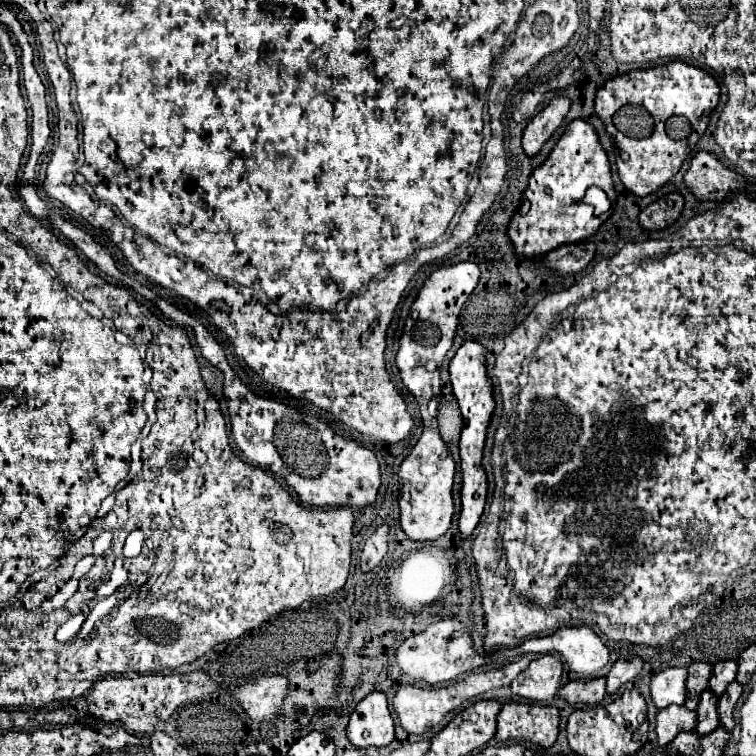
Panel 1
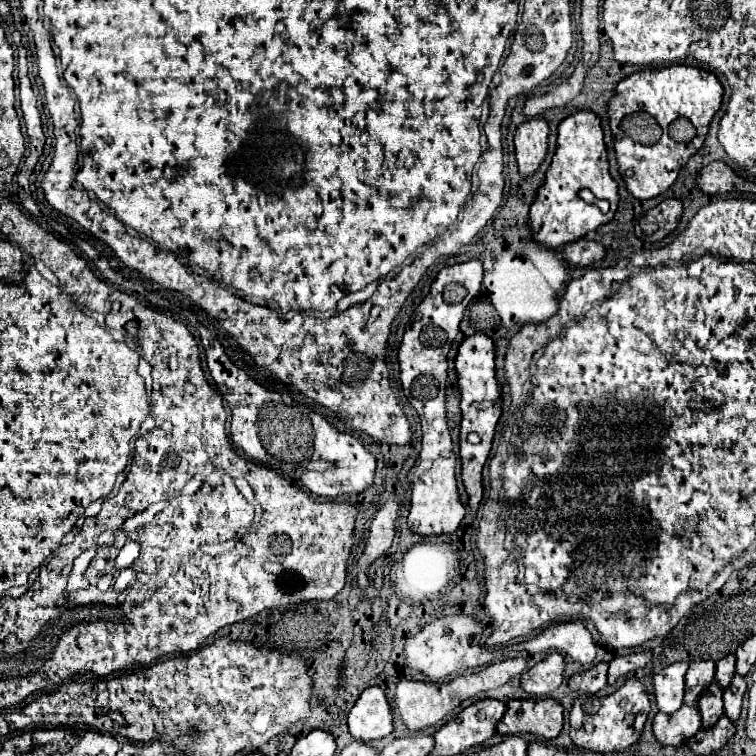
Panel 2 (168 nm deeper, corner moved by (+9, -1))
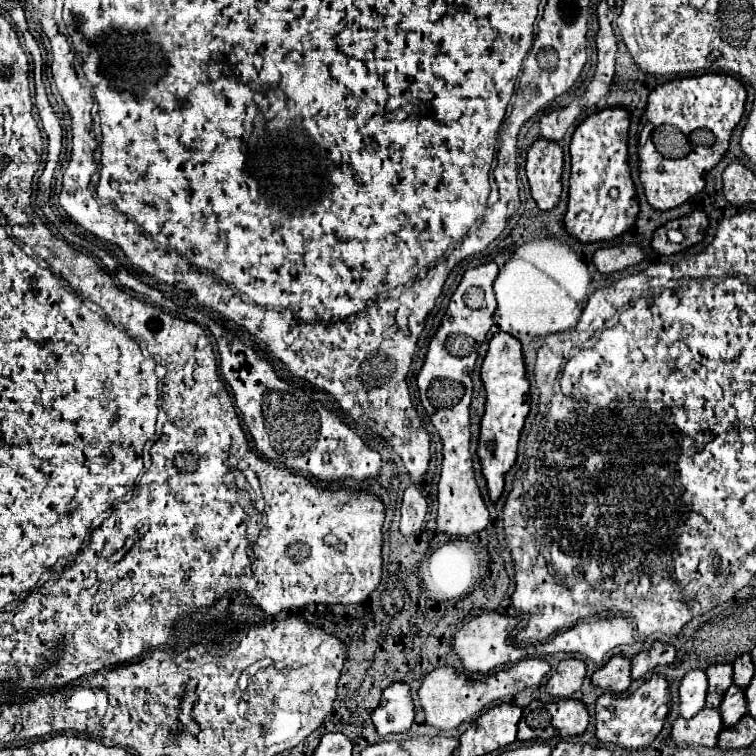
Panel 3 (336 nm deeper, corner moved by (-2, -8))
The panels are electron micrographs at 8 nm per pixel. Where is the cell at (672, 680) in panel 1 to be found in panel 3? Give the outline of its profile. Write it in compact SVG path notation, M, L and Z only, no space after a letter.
M701 669L689 671L679 687L679 697L681 697L681 715L685 719L695 717L703 707L705 707L705 697L707 697L707 677Z

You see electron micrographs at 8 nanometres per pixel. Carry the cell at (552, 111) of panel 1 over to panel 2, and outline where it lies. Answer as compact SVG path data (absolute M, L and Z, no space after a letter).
M532 118L518 126L514 134L516 146L516 162L520 176L530 176L536 172L540 162L546 156L548 140L548 122L544 118Z

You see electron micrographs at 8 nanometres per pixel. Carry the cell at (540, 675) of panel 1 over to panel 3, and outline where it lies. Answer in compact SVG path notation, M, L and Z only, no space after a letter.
M565 659L559 663L559 667L553 671L551 679L547 681L547 691L553 697L571 697L585 679L585 663L579 659Z

